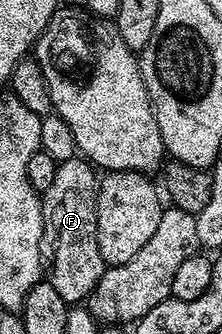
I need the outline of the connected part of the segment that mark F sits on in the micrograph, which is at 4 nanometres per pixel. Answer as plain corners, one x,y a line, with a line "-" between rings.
73,157
59,164
50,189
42,193
44,228
40,242
40,258
46,282
54,285
58,297
70,305
80,305
98,285
106,266
98,249
96,236
96,188
98,171
83,157

